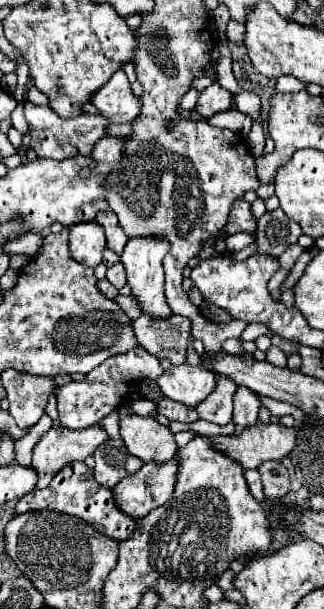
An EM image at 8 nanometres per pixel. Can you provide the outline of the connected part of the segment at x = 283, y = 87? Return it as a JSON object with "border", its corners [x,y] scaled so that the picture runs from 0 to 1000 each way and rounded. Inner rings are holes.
{"border":[[[867,125],[852,131],[849,148],[855,151],[883,153],[917,153],[929,148],[941,148],[944,141],[935,135],[917,131],[901,125]]]}

